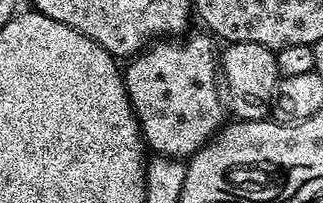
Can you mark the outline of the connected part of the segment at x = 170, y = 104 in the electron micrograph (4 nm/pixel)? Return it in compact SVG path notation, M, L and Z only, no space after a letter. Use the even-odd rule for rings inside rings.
M198 32L182 39L163 39L152 44L138 54L123 73L144 142L152 154L160 157L190 159L225 124L216 42L206 32Z

